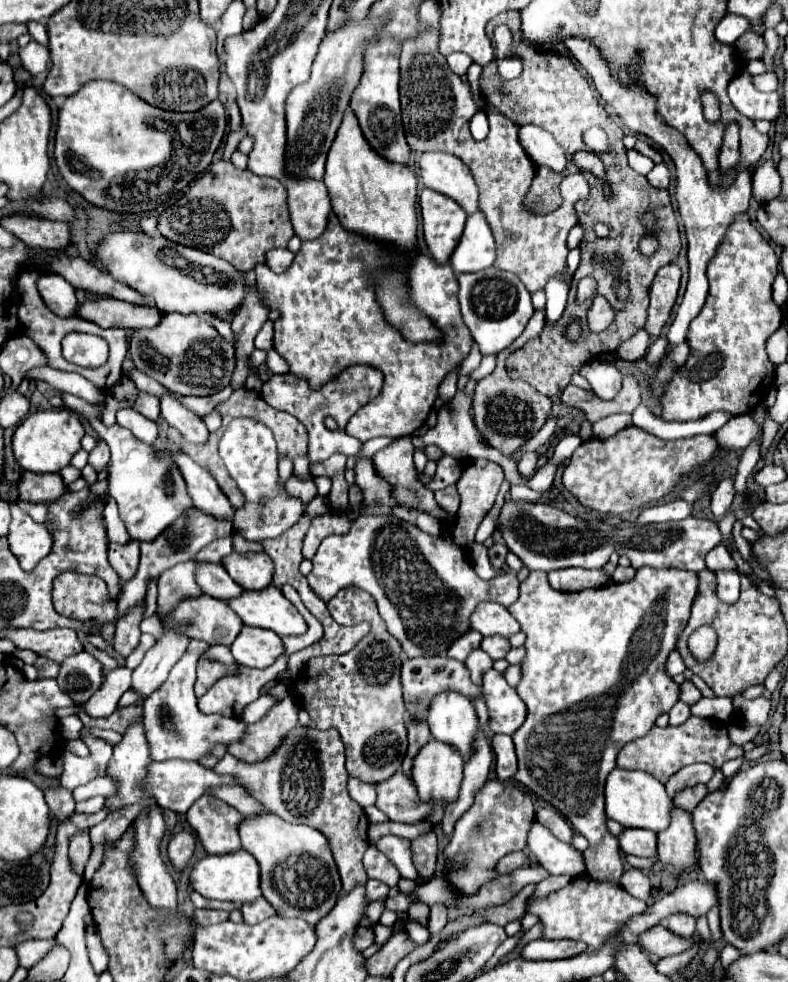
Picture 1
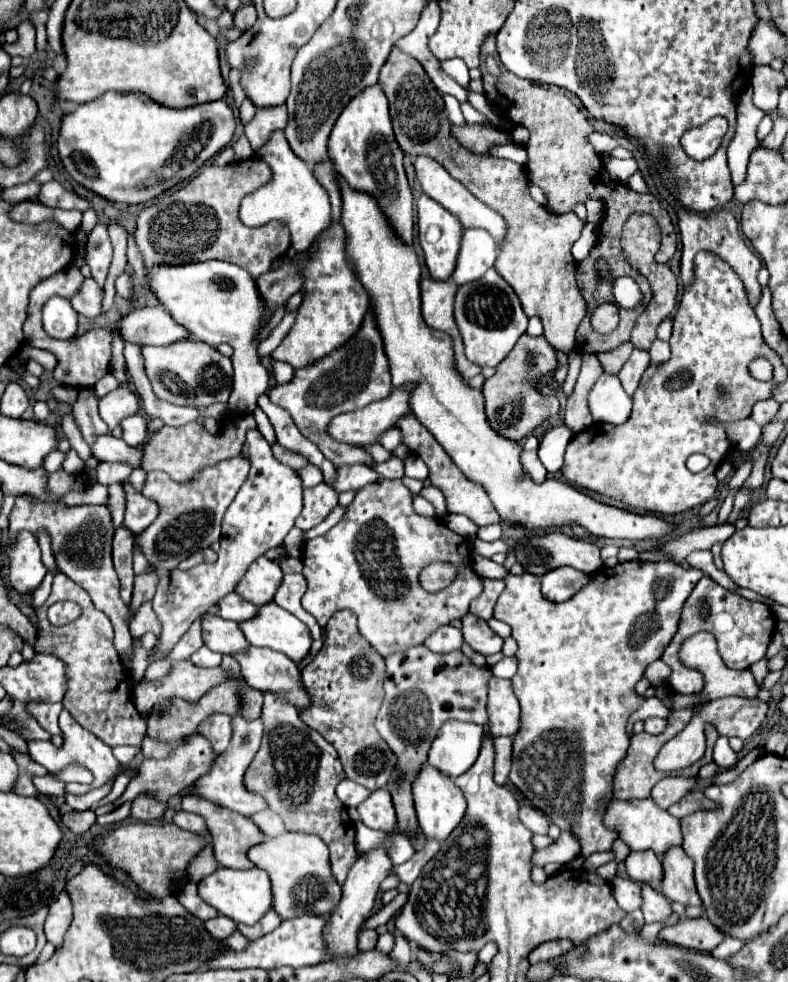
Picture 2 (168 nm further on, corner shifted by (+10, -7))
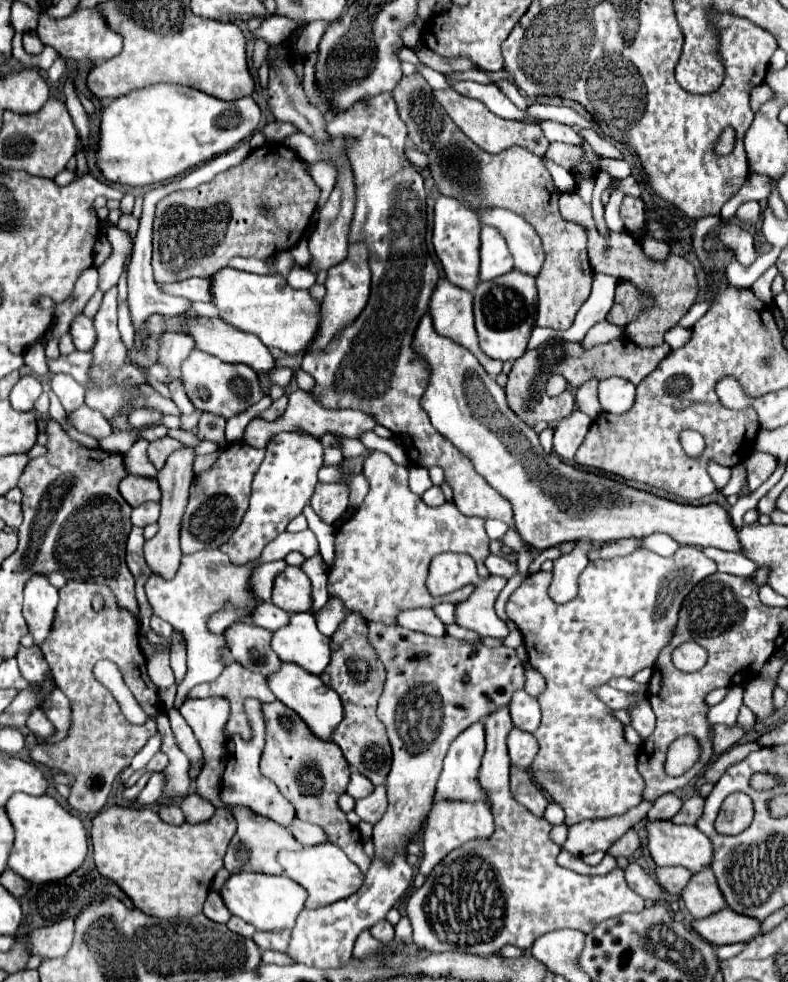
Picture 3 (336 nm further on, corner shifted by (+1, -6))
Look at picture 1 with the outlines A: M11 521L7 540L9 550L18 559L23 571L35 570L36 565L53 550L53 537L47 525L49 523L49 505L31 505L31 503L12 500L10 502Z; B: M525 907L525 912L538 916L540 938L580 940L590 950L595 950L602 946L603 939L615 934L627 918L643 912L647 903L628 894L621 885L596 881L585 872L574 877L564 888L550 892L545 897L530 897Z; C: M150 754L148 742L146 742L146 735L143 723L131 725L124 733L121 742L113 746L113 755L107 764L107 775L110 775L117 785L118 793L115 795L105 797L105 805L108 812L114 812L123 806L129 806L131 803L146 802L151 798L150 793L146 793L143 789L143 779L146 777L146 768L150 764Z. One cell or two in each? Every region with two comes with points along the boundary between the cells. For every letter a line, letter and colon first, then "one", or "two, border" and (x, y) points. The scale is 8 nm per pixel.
A: two, border (17, 501), (33, 519), (46, 525)
B: one
C: one

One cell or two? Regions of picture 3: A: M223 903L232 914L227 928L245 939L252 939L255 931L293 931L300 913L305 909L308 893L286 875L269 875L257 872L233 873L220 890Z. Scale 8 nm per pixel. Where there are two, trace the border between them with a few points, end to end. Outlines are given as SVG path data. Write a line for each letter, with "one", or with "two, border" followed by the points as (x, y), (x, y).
A: two, border (232, 916), (237, 915), (244, 919), (256, 930)

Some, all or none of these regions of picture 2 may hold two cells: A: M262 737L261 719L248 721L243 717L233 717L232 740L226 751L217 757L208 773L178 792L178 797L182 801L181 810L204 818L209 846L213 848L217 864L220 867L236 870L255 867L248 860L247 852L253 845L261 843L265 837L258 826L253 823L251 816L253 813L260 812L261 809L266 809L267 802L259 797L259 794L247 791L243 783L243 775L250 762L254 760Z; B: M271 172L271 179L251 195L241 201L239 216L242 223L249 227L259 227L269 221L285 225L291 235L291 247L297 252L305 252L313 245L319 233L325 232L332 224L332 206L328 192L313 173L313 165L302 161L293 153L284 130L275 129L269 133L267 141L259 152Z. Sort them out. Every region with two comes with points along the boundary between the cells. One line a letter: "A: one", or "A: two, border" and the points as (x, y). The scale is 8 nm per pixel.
A: two, border (181, 800), (186, 796), (193, 795), (210, 800), (250, 818)
B: one

